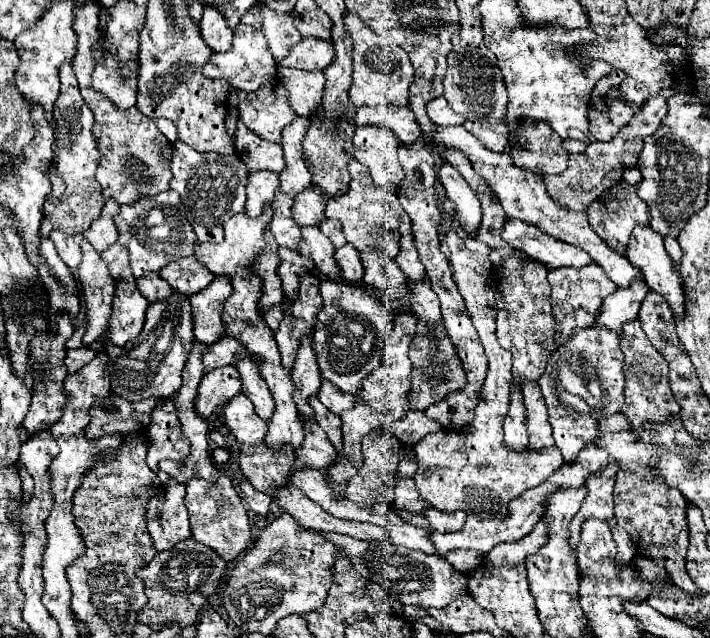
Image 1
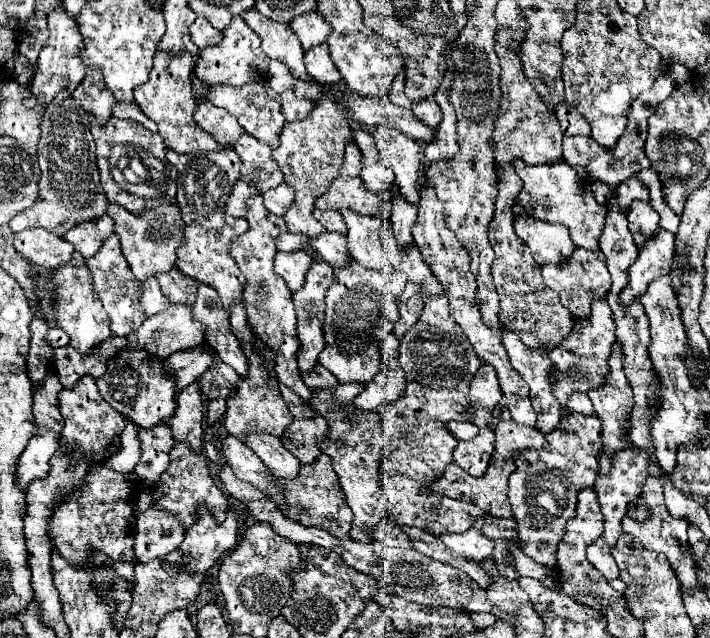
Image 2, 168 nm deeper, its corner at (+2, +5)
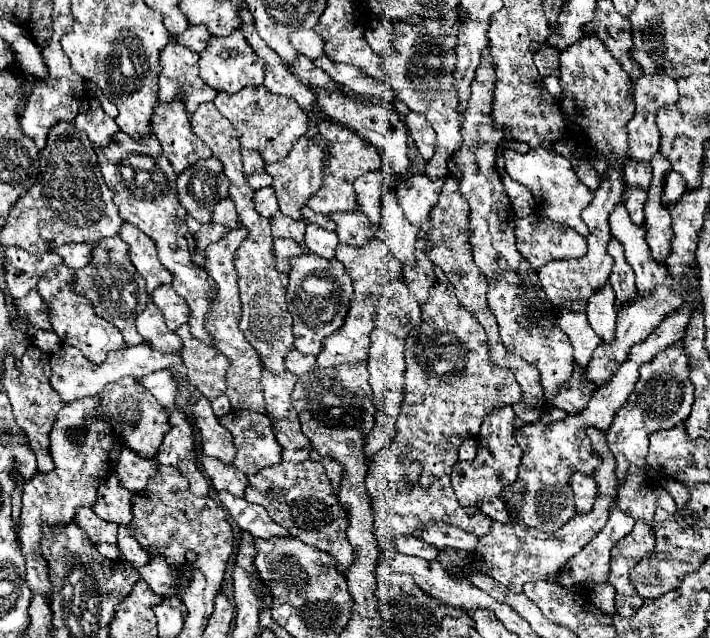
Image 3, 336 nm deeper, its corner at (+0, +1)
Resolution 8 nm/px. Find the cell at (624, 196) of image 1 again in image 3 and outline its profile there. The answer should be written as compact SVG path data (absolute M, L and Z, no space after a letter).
M630 160L626 164L626 168L624 168L624 176L626 176L626 184L630 188L644 188L644 190L648 190L648 184L652 182L652 166Z

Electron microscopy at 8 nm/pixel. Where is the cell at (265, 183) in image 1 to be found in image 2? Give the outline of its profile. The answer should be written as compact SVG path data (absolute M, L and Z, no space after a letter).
M238 180L232 188L232 194L230 194L226 206L224 206L224 214L234 216L234 218L244 218L244 214L246 214L246 196L254 196L254 192L258 192L258 190L250 188L248 184L242 184Z

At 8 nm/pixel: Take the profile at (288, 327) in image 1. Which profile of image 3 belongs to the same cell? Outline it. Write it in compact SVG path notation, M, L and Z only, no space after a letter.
M274 240L274 252L276 252L276 270L280 272L290 272L290 258L304 254L302 246L296 244L294 240Z

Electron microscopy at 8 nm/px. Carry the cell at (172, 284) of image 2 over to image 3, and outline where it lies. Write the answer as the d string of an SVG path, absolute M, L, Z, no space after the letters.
M170 284L156 288L156 292L152 292L152 300L162 310L166 326L170 330L178 330L182 324L188 324L190 308L188 304L184 304L184 300L180 300L180 296L176 296Z

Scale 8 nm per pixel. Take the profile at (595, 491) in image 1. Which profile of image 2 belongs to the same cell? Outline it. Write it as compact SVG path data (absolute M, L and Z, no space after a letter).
M616 342L612 346L612 354L608 358L608 366L610 366L610 372L608 376L604 378L604 384L596 390L590 390L588 396L594 404L594 410L598 414L598 418L602 420L602 438L604 438L604 452L600 456L600 474L606 472L606 468L610 468L610 456L614 452L618 452L618 448L624 448L626 446L626 432L624 432L624 420L626 416L630 414L632 410L632 392L630 392L630 384L626 380L626 374L624 374L624 366L622 366L622 346Z

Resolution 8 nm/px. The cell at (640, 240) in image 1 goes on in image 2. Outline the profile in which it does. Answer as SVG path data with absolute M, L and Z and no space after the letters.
M634 200L630 204L628 224L630 224L630 232L634 236L636 246L642 246L660 228L656 210L648 202L640 202L640 200Z

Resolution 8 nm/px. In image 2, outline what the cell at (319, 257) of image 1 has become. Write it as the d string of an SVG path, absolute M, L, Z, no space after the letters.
M326 94L306 118L284 126L280 134L280 148L272 150L272 158L282 168L284 182L294 188L294 202L284 214L284 222L290 232L300 232L306 234L308 238L314 238L324 232L322 224L312 216L314 202L336 180L338 170L342 166L344 146L350 140L352 134L350 134L346 110L330 94Z

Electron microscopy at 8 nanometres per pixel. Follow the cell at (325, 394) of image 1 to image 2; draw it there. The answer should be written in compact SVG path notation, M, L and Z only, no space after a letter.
M316 364L316 368L312 368L310 372L300 372L300 376L302 376L304 384L310 388L334 388L334 384L338 384L336 376L330 374L320 364Z

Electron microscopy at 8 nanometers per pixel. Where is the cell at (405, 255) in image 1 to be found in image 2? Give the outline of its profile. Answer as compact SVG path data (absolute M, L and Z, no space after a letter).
M396 194L392 198L392 224L394 224L394 236L398 240L398 244L406 246L408 242L412 242L410 236L410 228L414 226L418 216L418 208L410 202L404 200L404 196Z

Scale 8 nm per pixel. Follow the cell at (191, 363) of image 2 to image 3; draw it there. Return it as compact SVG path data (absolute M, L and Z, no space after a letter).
M160 370L160 372L152 372L144 378L140 378L140 382L144 384L144 388L148 388L154 398L164 406L170 408L176 400L178 394L178 378L174 374L174 370Z

